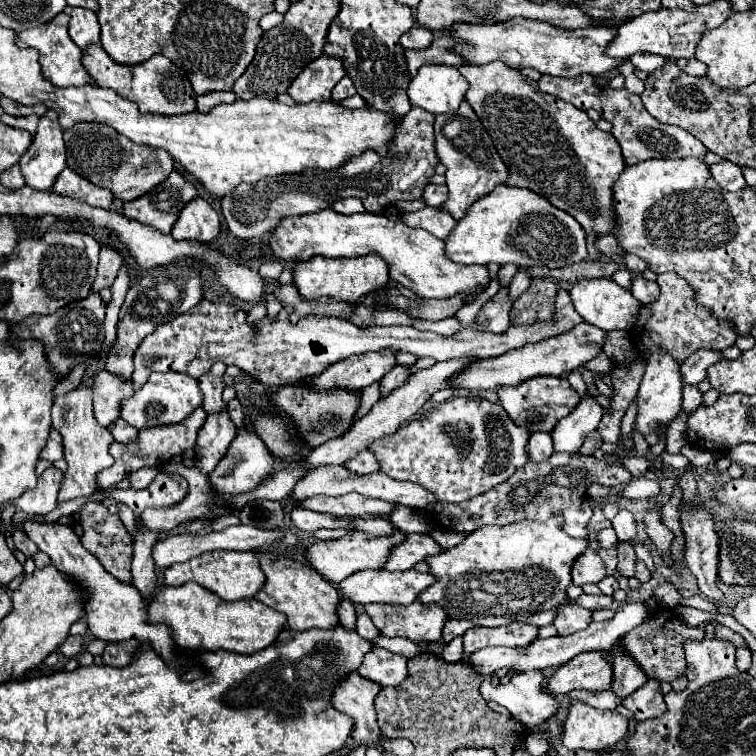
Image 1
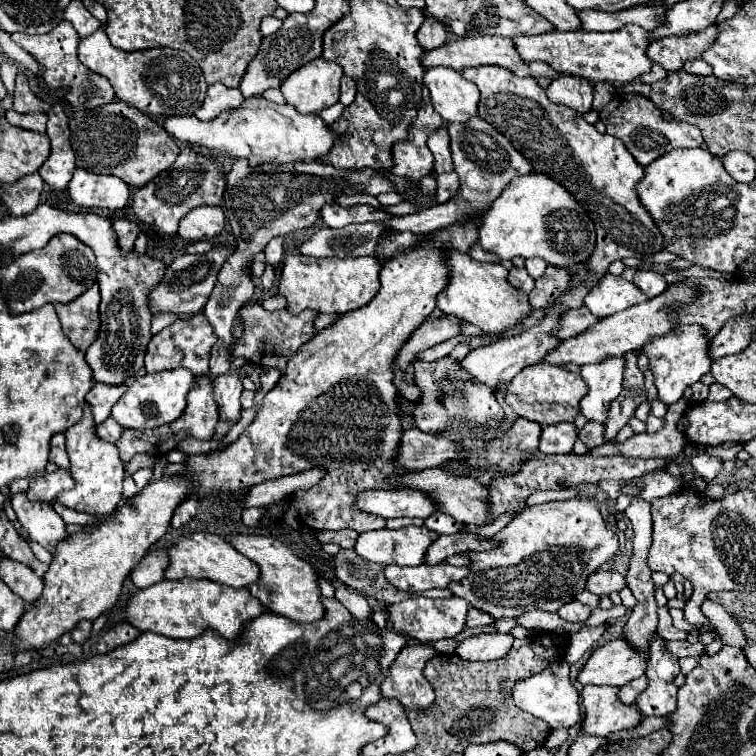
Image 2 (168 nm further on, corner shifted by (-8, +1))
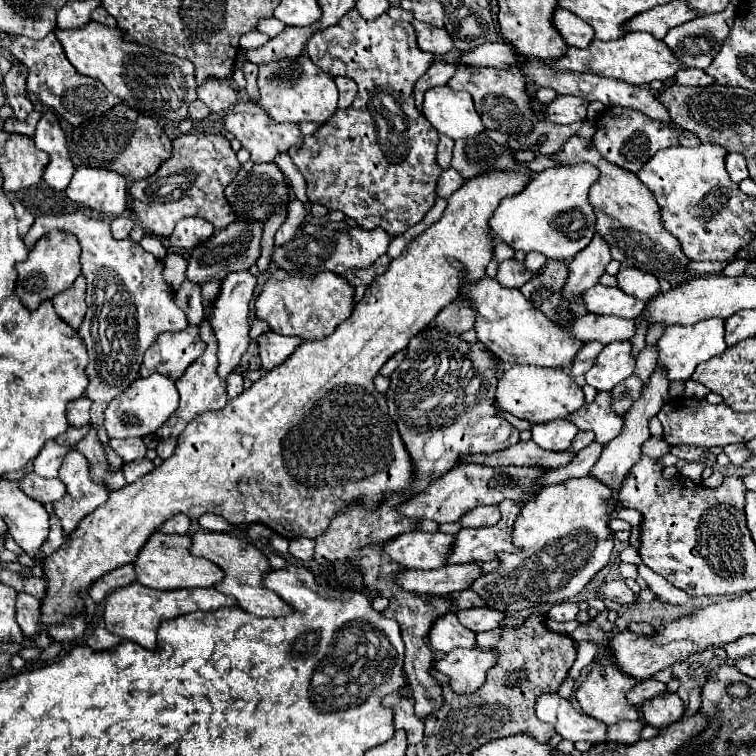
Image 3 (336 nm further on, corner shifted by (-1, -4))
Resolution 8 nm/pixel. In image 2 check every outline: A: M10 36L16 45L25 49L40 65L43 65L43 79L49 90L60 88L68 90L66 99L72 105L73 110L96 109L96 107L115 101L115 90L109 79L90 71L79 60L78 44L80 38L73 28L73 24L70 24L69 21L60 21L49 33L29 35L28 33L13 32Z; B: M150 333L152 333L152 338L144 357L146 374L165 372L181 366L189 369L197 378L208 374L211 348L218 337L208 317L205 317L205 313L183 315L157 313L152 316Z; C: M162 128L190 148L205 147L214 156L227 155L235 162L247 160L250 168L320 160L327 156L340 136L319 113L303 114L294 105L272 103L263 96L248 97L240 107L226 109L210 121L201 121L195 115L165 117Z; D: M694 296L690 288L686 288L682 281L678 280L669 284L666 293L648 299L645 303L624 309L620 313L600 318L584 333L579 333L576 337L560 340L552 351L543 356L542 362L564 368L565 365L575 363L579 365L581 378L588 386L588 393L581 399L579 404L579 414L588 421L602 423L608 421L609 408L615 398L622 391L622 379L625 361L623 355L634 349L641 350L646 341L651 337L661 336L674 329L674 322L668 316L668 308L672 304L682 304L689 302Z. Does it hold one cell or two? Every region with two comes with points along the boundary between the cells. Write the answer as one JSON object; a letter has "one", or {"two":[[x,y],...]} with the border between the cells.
{"A":"one","B":{"two":[[192,314],[187,318],[178,318],[152,335]]},"C":"one","D":{"two":[[621,358],[619,356],[611,356],[607,360],[580,366]]}}

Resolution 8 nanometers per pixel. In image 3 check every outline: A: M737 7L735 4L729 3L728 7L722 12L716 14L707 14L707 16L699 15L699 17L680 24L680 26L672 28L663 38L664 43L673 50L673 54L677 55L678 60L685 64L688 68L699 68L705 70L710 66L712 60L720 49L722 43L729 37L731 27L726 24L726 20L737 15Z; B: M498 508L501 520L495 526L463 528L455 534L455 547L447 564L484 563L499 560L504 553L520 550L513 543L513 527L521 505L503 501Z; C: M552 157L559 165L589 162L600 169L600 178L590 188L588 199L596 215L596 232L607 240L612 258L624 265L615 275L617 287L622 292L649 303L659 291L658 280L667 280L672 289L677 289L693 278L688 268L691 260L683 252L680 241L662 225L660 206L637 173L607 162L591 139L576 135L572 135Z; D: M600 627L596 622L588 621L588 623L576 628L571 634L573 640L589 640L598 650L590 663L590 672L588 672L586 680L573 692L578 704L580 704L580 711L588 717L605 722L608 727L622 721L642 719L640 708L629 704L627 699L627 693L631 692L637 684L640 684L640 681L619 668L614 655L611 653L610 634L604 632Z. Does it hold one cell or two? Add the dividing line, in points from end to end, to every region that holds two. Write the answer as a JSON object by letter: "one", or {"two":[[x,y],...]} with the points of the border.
{"A":"one","B":"one","C":{"two":[[624,266],[637,267],[642,271],[649,272],[657,280]]},"D":"one"}

